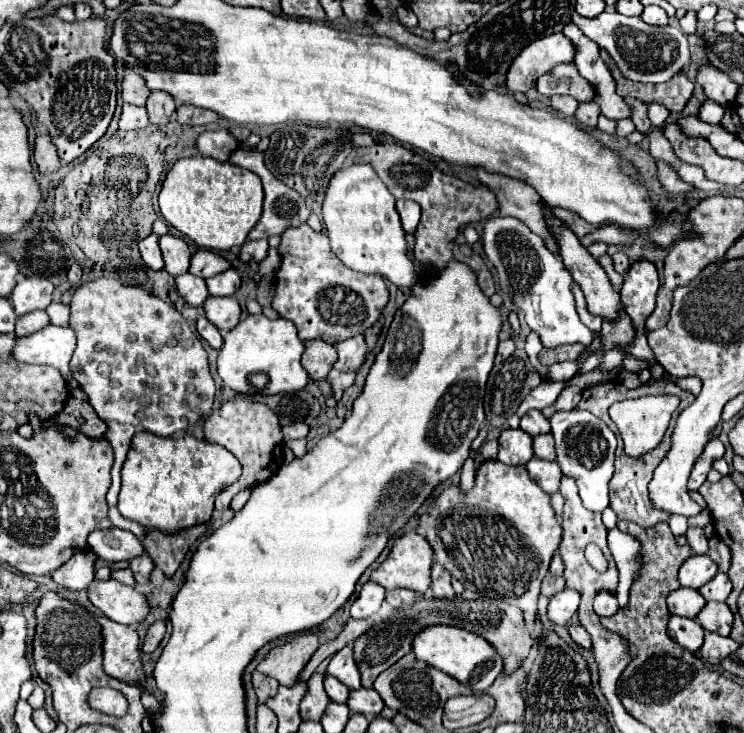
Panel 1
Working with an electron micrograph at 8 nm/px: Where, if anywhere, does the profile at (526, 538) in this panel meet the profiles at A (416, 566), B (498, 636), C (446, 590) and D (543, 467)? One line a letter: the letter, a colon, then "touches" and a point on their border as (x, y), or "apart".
A: touches (428, 543)
B: touches (498, 600)
C: touches (443, 567)
D: touches (536, 482)

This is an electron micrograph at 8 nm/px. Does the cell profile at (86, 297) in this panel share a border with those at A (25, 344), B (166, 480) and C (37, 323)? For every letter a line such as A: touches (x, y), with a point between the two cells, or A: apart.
A: touches (71, 356)
B: touches (159, 435)
C: apart

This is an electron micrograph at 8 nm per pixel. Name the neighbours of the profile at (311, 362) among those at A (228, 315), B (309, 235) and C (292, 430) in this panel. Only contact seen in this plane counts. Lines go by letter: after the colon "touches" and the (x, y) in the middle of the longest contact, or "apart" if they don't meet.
A: apart
B: touches (321, 340)
C: apart

